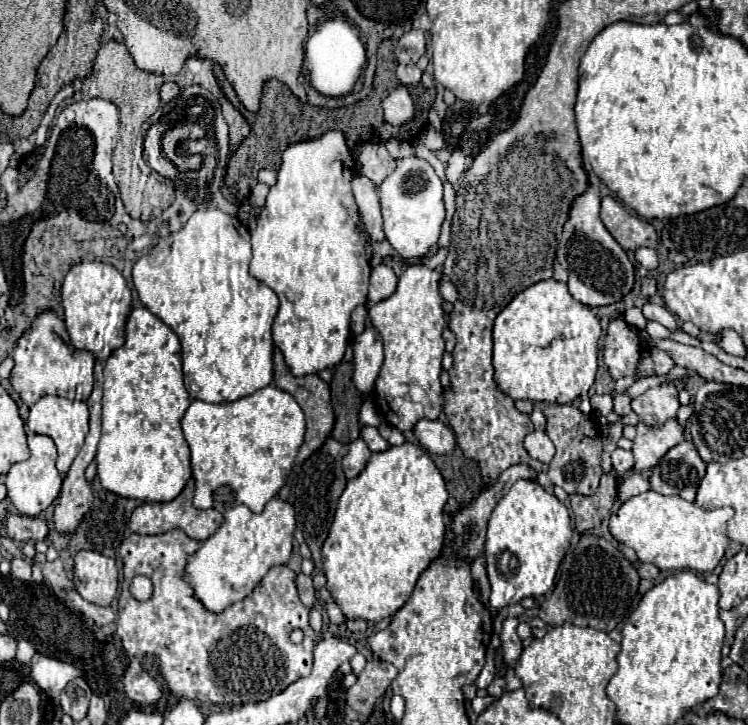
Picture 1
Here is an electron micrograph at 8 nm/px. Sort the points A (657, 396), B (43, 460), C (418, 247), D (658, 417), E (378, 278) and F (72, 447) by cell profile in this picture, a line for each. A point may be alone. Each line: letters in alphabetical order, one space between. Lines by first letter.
A D
B
C
E
F

